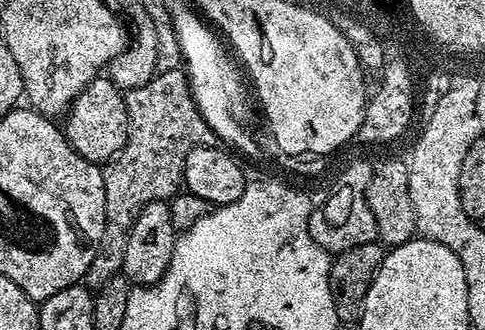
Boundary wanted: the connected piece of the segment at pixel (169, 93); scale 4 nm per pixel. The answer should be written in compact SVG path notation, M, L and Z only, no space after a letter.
M178 67L152 76L149 81L124 94L129 130L125 146L102 168L105 196L105 230L83 284L96 291L107 279L118 276L123 267L127 239L139 211L152 201L168 202L182 188L185 160L195 147L218 147L219 138L197 110L186 70Z

